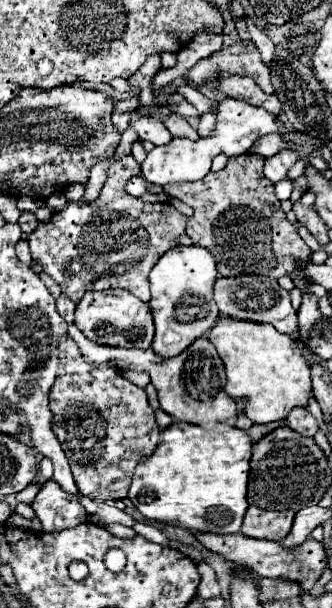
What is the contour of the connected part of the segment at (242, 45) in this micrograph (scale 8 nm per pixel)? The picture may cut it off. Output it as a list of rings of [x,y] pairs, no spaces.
[[[240,40],[232,46],[224,46],[222,50],[214,52],[208,58],[198,60],[190,70],[188,70],[188,82],[196,88],[208,86],[218,80],[220,74],[244,74],[250,76],[264,92],[272,94],[272,84],[270,84],[270,70],[262,62],[260,52],[252,40]]]

